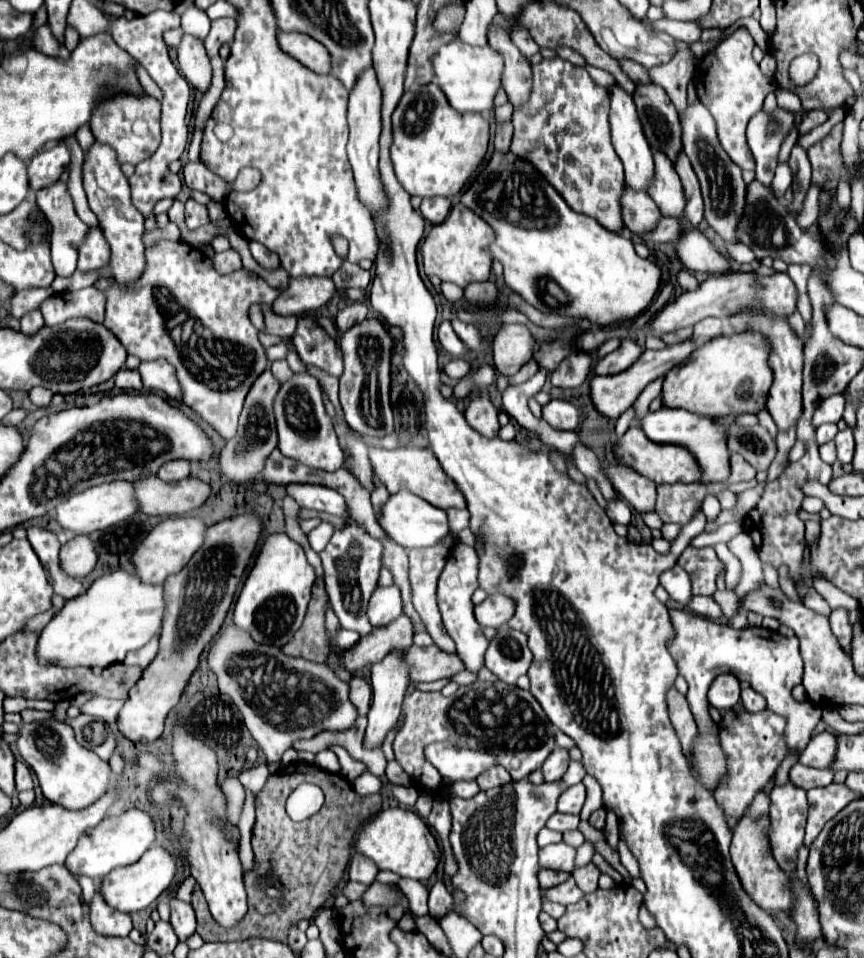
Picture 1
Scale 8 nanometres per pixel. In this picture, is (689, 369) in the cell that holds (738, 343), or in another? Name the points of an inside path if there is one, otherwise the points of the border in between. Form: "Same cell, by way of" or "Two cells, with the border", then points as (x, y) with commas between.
Same cell, by way of (716, 367)

